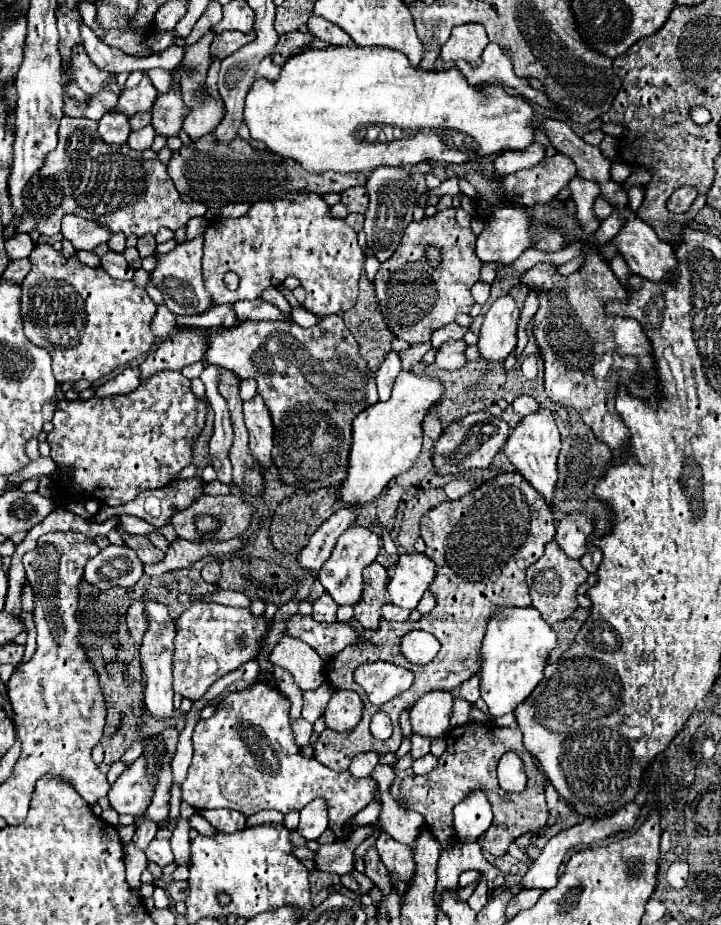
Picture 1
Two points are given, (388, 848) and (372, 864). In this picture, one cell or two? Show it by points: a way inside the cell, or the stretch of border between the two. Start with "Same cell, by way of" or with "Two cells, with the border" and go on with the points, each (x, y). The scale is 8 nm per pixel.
Two cells, with the border (375, 848), (378, 851), (382, 864), (387, 868), (388, 874), (390, 875), (390, 878), (392, 878), (392, 882), (396, 883), (398, 886)

